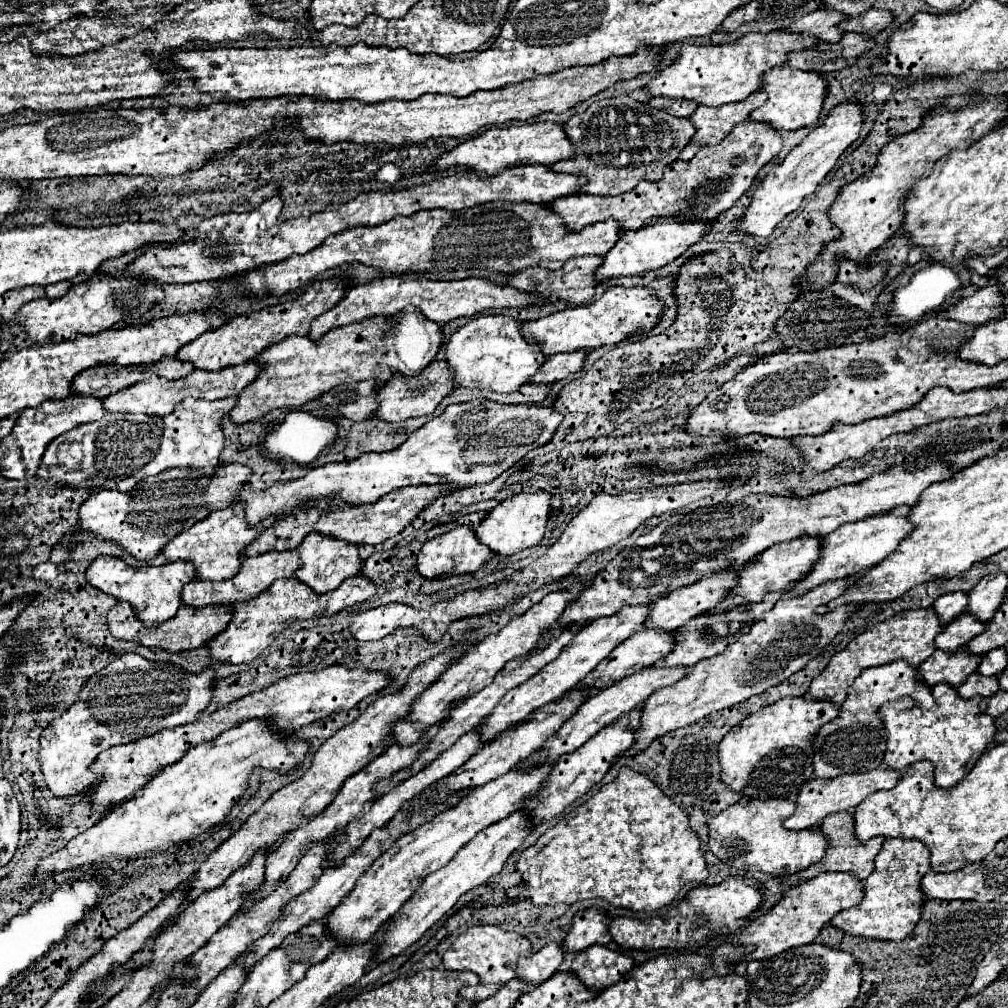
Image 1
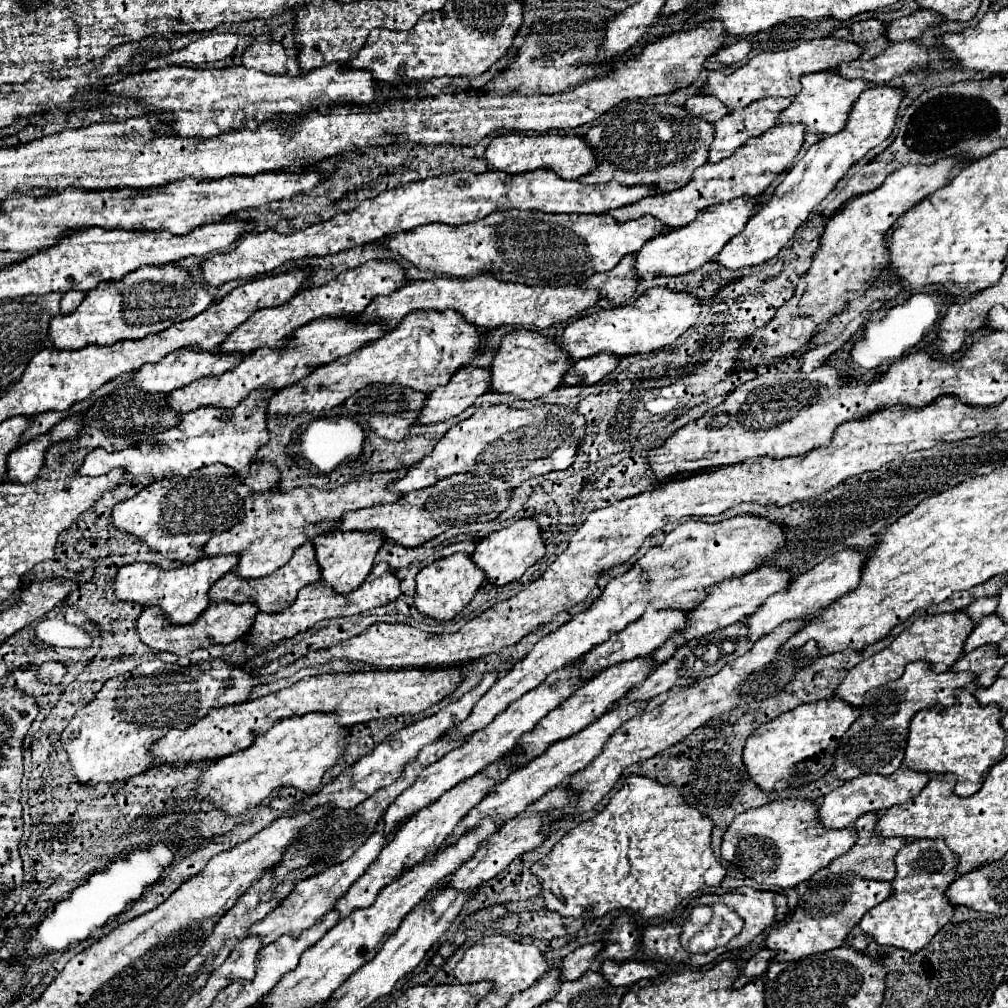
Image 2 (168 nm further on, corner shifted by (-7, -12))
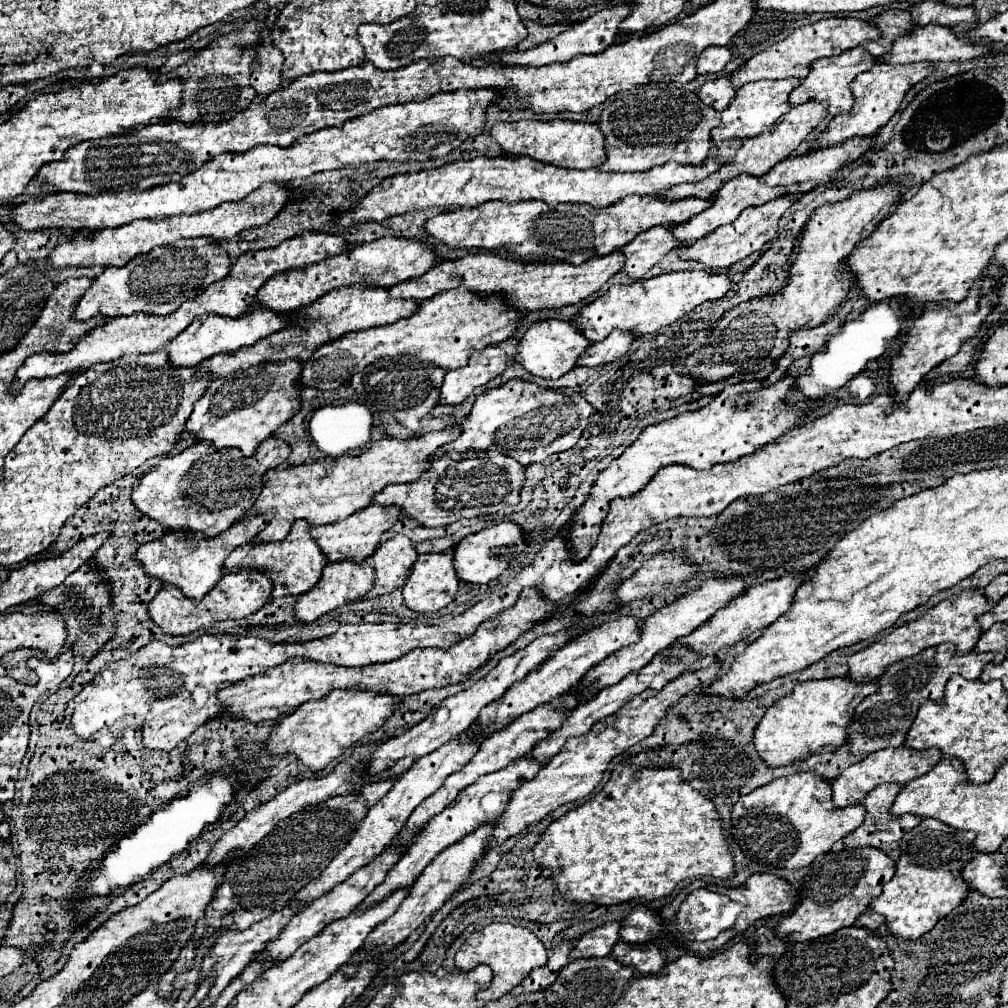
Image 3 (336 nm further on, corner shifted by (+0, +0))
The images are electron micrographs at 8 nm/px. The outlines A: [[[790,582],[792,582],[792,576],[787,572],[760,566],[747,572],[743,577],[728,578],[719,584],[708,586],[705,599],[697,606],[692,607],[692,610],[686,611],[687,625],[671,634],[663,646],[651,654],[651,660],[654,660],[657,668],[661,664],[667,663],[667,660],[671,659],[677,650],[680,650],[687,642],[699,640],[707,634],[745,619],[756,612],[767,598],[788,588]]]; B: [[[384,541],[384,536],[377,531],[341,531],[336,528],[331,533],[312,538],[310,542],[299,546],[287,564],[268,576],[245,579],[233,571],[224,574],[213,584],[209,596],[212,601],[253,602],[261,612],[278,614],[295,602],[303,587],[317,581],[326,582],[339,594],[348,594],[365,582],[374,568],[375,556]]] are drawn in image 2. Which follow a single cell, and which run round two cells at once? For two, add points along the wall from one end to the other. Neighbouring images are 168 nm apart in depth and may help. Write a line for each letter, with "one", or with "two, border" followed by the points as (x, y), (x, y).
A: one
B: two, border (310, 540), (320, 569), (320, 580)

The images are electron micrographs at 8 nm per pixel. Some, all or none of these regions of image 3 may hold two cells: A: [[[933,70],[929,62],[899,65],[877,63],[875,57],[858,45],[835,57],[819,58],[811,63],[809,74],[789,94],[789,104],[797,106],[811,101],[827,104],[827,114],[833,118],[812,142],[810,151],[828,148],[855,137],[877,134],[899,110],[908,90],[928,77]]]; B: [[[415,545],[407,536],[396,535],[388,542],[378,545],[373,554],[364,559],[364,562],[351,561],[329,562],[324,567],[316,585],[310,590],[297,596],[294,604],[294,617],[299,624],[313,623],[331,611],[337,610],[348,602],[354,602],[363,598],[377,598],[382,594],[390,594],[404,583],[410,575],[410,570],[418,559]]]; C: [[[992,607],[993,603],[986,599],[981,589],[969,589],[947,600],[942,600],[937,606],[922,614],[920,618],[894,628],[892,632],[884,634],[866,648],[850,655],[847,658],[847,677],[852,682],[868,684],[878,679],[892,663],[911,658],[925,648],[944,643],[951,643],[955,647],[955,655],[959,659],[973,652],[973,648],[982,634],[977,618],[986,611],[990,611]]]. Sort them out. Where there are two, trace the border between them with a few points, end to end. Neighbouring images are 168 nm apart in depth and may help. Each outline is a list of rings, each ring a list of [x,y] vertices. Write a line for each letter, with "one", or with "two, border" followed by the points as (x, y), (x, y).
A: two, border (876, 62), (872, 67), (858, 73), (851, 81), (851, 107), (846, 112), (833, 116)
B: one
C: one

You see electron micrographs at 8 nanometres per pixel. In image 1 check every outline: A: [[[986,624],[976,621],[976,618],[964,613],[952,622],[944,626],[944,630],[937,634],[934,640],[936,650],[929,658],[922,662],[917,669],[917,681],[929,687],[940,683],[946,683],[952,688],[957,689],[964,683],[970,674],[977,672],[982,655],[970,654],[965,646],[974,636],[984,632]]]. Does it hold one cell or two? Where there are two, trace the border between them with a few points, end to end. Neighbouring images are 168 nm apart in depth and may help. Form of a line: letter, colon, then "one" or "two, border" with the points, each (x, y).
A: two, border (964, 647), (959, 647), (953, 651), (936, 649)

